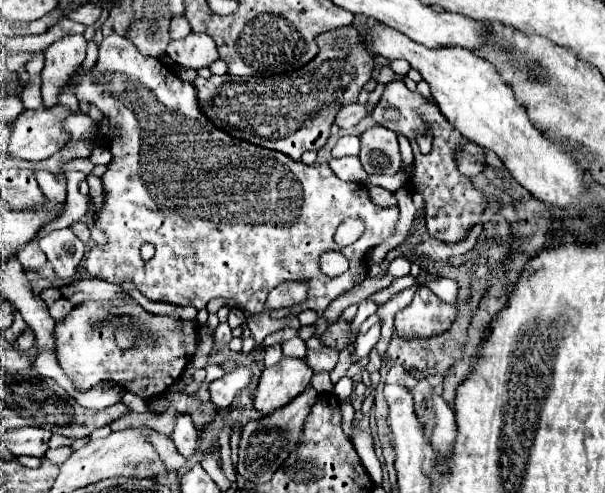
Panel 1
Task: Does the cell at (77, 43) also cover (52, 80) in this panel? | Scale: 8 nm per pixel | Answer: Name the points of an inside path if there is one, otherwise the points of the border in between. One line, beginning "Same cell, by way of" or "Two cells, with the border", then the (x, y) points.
Same cell, by way of (69, 50), (61, 73)

